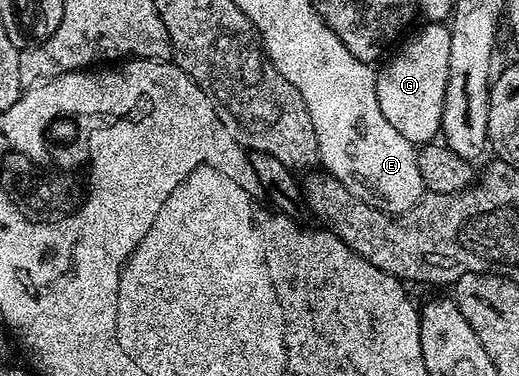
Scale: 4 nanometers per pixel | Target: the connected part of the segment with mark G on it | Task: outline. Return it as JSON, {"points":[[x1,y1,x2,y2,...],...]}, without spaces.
{"points":[[426,23,426,28,418,36,413,36,397,53,388,57,389,65,382,72,376,73,377,97,379,110,383,110,383,118,403,134,414,146,428,144,438,139,443,118,443,98,447,90,447,61,451,59,451,34,444,23]]}

